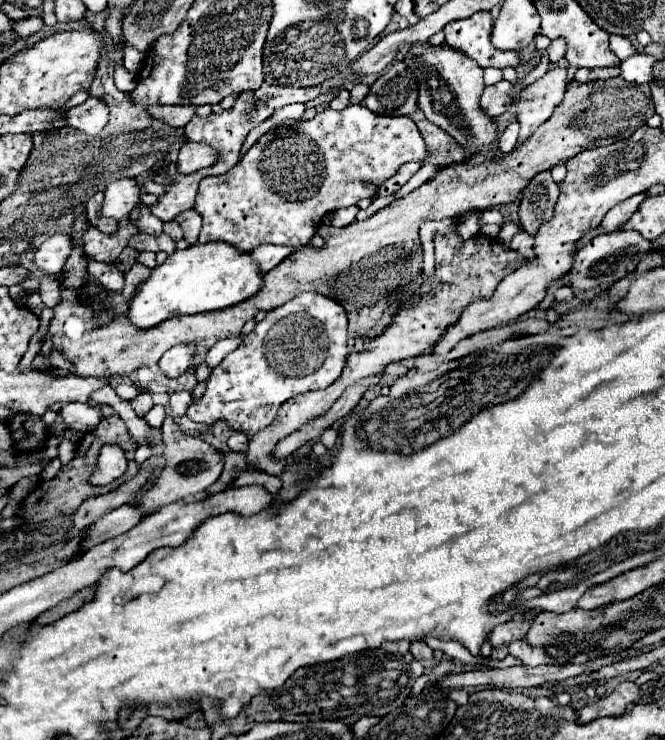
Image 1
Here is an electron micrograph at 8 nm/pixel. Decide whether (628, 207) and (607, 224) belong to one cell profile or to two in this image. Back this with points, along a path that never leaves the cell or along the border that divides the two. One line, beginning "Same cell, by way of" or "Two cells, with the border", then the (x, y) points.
Same cell, by way of (619, 216)

